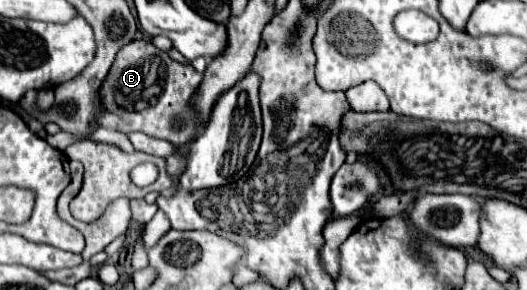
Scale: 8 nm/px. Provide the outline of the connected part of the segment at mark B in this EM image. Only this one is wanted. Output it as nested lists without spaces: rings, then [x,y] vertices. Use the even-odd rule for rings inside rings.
[[[137,38],[119,50],[103,86],[99,88],[99,96],[101,96],[103,108],[105,108],[99,116],[99,124],[103,128],[125,132],[125,134],[127,132],[143,132],[147,136],[163,138],[171,144],[185,144],[187,140],[191,140],[195,136],[195,130],[199,126],[199,118],[189,124],[185,120],[195,114],[189,108],[189,100],[195,94],[201,80],[203,80],[203,74],[195,72],[191,68],[191,64],[179,64],[179,62],[171,60],[167,52],[155,48],[147,38]],[[175,122],[181,122],[181,128],[175,128]]]

